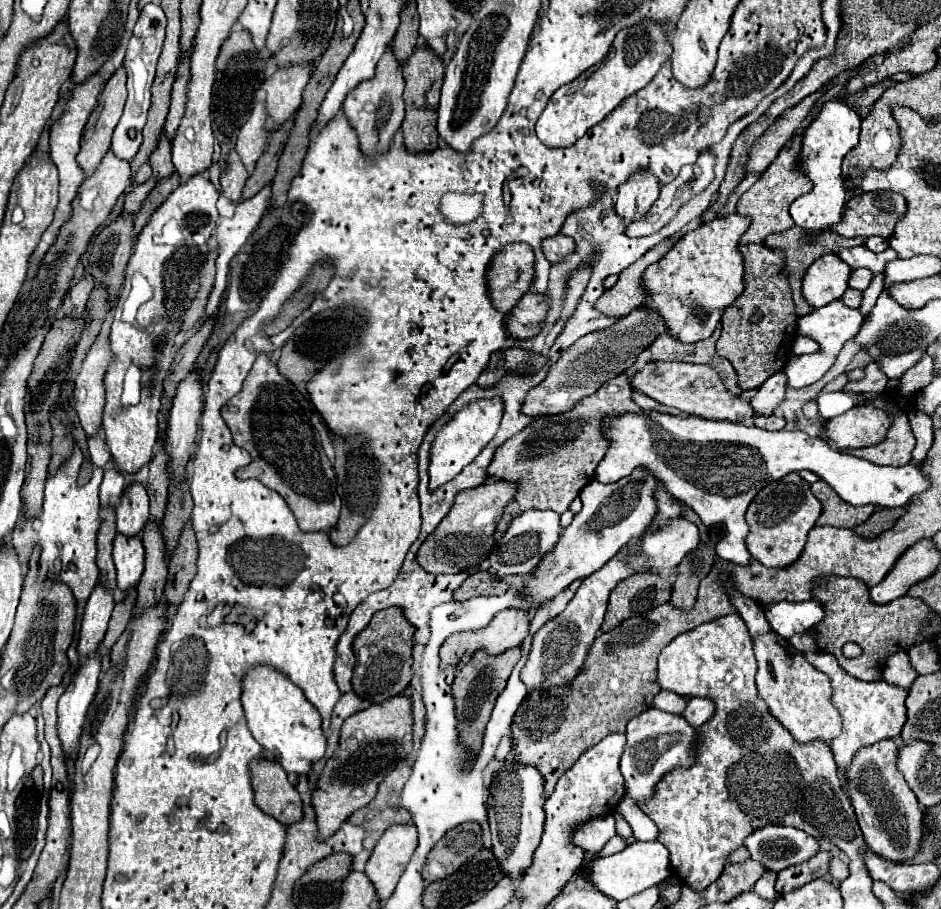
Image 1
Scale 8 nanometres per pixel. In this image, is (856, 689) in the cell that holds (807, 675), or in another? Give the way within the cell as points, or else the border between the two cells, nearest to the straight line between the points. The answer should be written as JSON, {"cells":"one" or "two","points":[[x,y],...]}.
{"cells":"two","points":[[804,652],[805,657],[818,670],[826,673],[828,678],[831,679],[833,688],[832,700],[834,706],[837,707],[841,714],[842,726]]}

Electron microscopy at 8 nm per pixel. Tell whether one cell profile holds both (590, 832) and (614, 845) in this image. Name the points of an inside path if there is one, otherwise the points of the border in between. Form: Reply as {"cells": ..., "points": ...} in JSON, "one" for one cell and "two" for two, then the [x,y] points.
{"cells":"two","points":[[588,852],[595,854],[601,851],[616,834]]}

